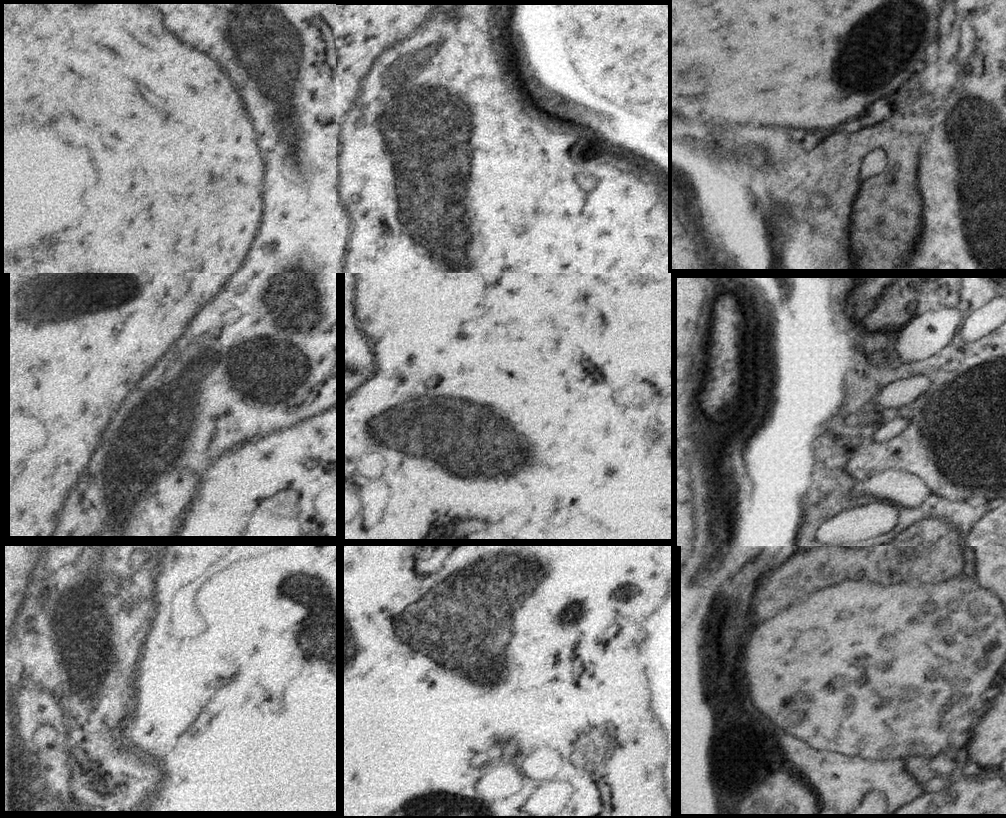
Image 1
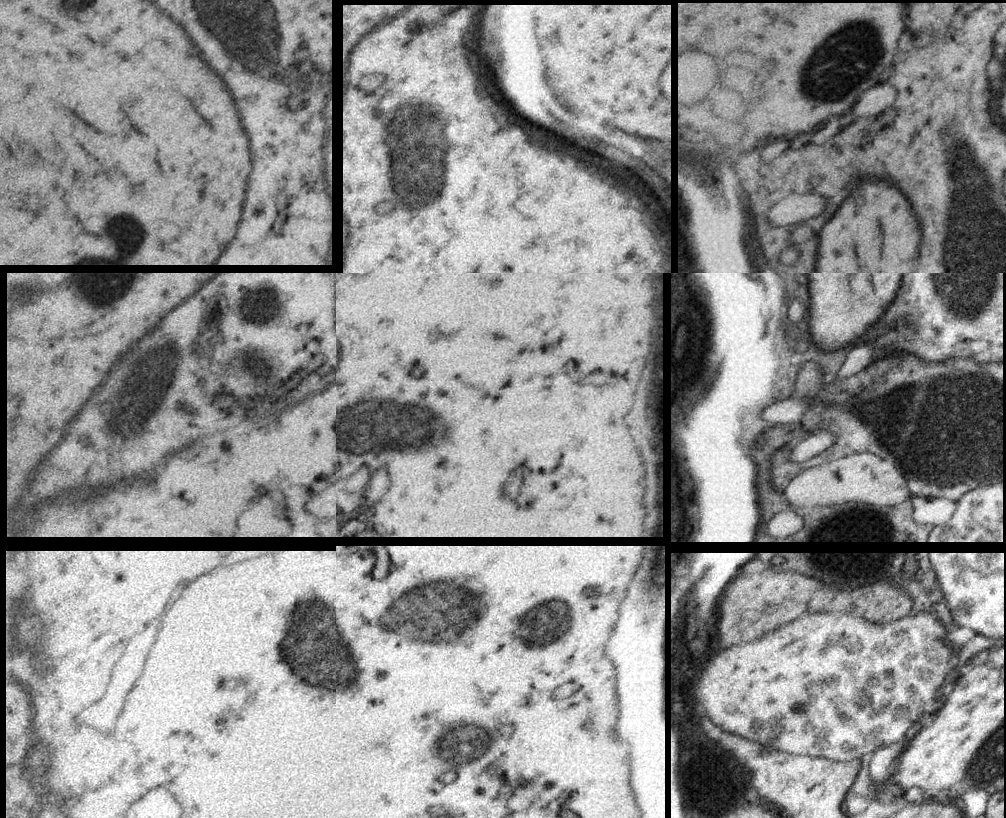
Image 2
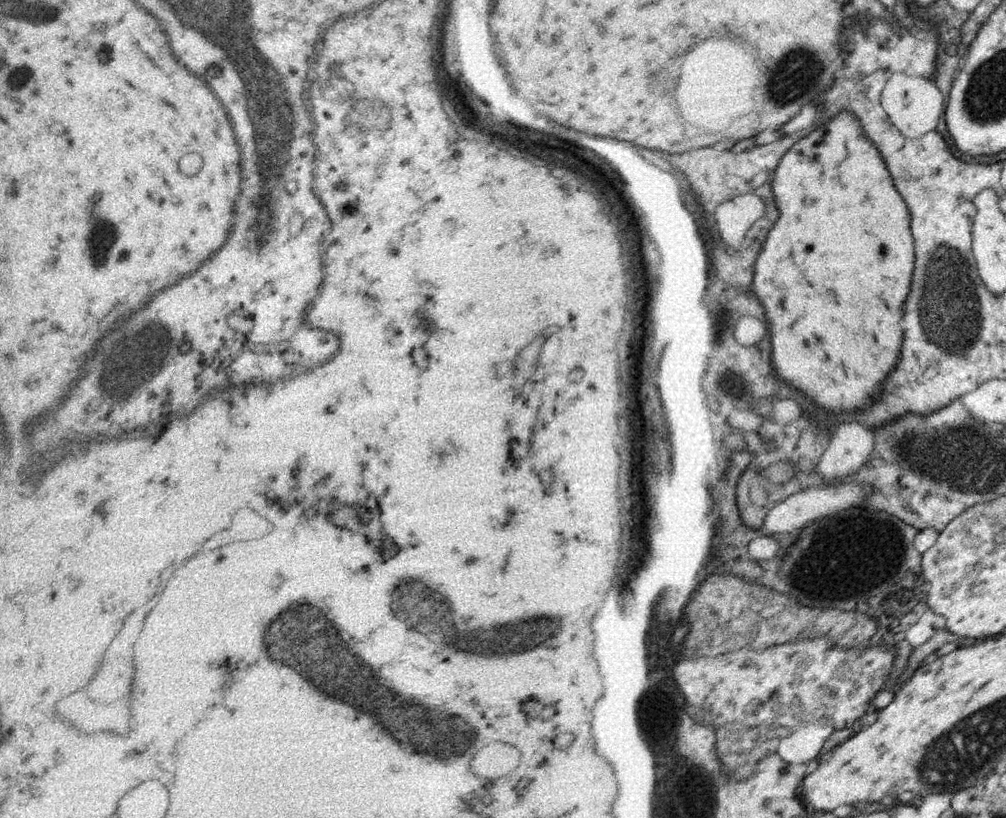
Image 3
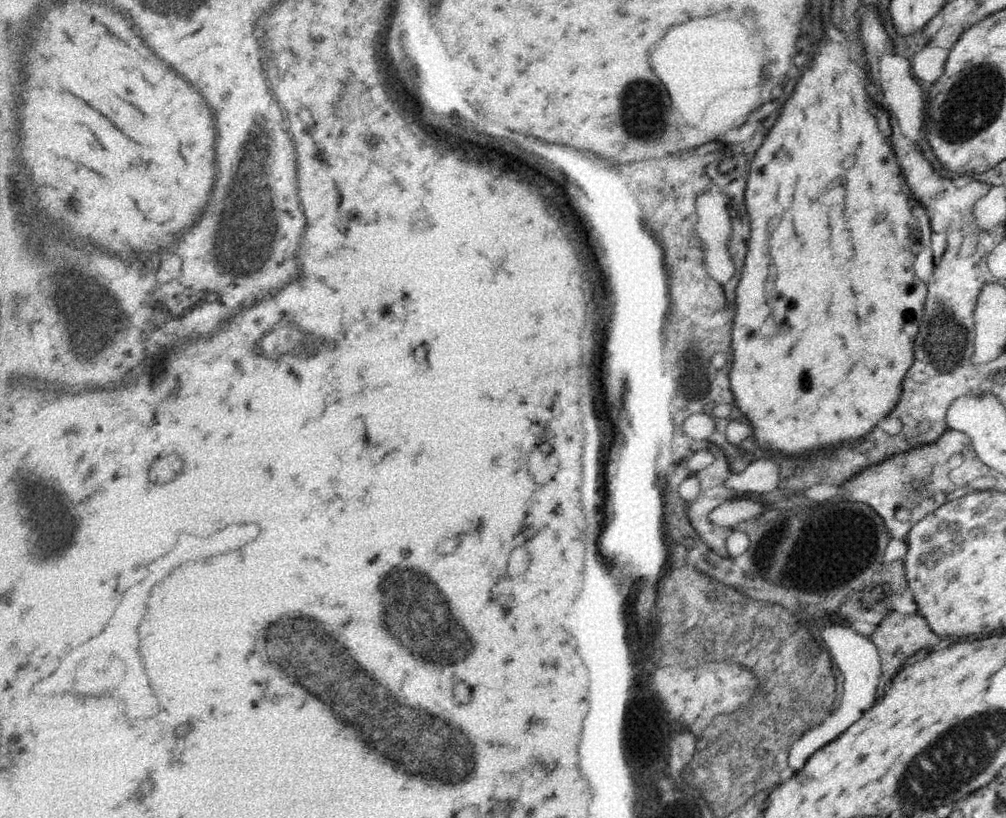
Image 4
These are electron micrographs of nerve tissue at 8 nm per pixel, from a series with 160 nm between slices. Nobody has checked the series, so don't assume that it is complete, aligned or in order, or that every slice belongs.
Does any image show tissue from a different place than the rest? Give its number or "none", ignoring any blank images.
none

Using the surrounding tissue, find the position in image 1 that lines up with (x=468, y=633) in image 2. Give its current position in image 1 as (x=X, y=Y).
(x=482, y=632)

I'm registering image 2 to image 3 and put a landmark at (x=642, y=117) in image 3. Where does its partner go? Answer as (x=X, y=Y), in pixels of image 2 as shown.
(x=646, y=118)

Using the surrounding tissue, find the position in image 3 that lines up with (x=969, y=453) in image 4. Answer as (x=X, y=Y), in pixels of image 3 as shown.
(x=983, y=462)

